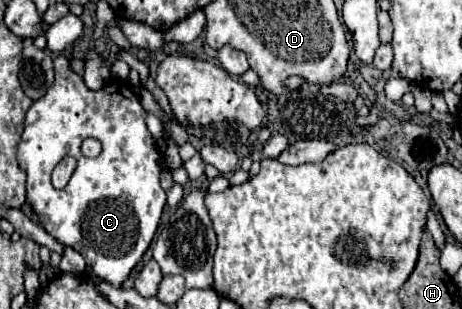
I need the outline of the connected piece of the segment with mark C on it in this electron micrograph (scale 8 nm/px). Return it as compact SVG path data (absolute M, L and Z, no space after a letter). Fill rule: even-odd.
M59 55L55 59L53 85L27 111L25 131L17 149L17 159L21 169L27 171L27 201L37 213L41 227L59 243L79 251L85 257L87 267L93 275L105 279L113 287L121 287L131 275L133 267L141 261L149 243L153 241L165 205L165 191L159 185L161 155L155 149L153 137L145 127L145 111L137 95L131 91L129 83L113 79L101 91L89 91L83 83L83 77L75 75L69 69L67 57ZM87 137L93 137L103 145L101 155L95 159L89 159L81 153L81 143ZM65 155L77 159L77 169L65 189L57 191L51 185L51 173Z

